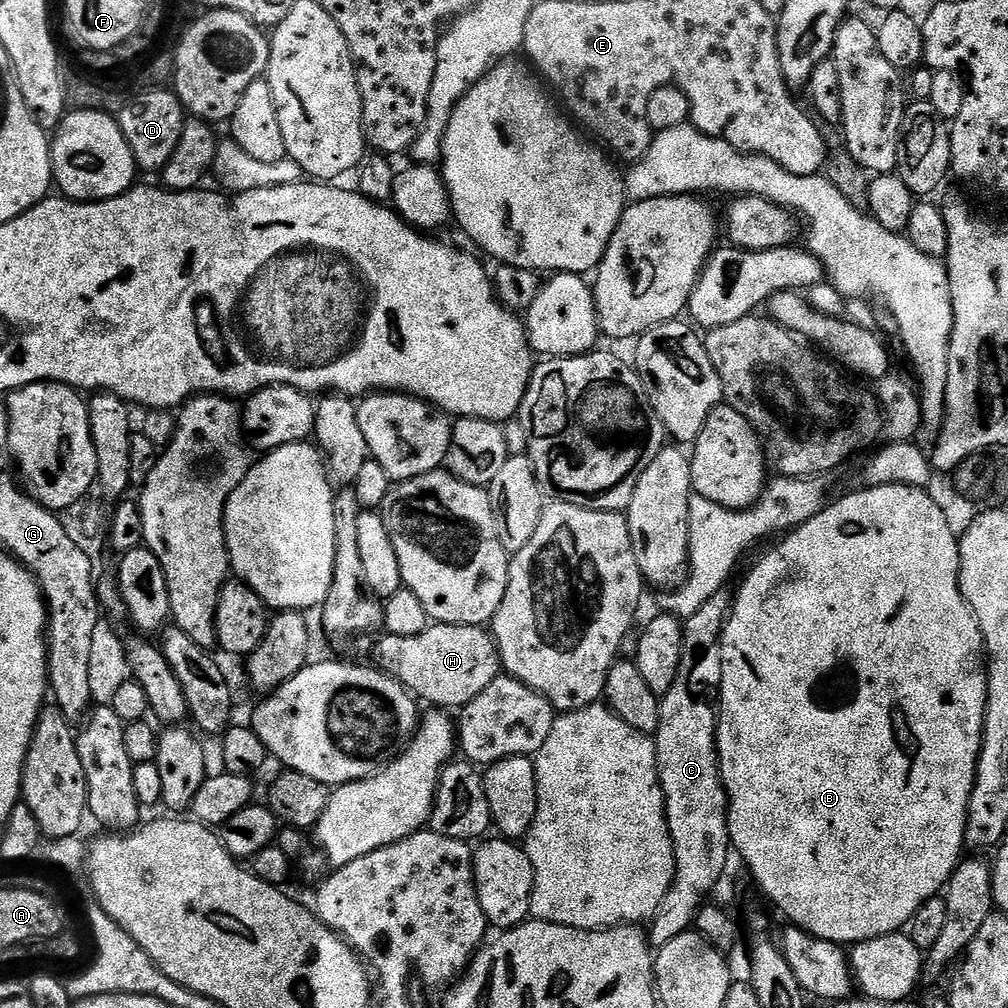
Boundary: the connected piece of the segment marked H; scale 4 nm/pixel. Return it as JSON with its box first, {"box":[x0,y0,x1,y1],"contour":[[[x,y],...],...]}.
{"box":[376,622,502,710],"contour":[[[432,622],[417,636],[381,636],[376,644],[380,671],[394,677],[417,701],[425,700],[436,710],[462,710],[502,672],[496,640],[484,626]]]}

